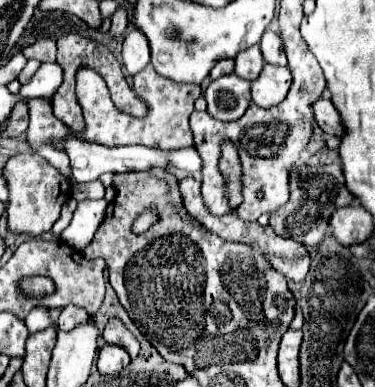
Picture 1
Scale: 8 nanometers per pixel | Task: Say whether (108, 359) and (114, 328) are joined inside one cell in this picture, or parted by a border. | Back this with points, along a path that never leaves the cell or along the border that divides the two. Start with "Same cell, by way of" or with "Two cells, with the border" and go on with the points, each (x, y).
Two cells, with the border (106, 344), (118, 345), (119, 347), (122, 347), (123, 349), (125, 349), (125, 351), (127, 351), (127, 353), (129, 353), (130, 358), (132, 360)

